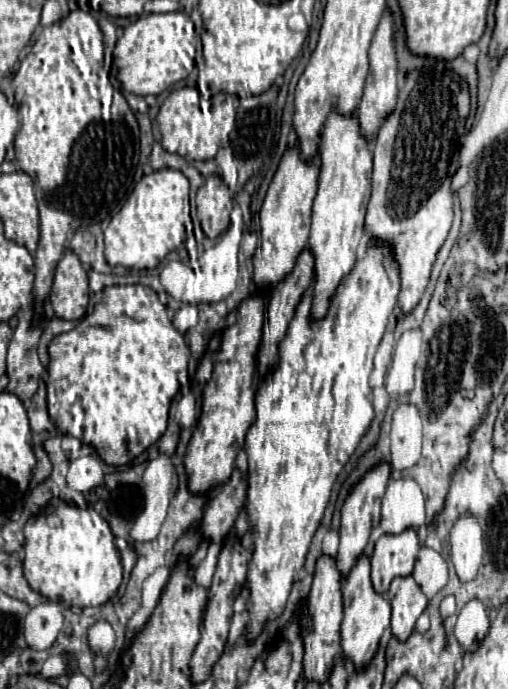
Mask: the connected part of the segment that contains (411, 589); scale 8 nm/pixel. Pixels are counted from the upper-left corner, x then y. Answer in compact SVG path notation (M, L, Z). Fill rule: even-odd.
M399 576L391 582L387 590L387 598L391 602L391 630L393 636L401 642L407 640L415 628L417 618L427 606L427 596L423 594L421 586L413 580L413 576Z

